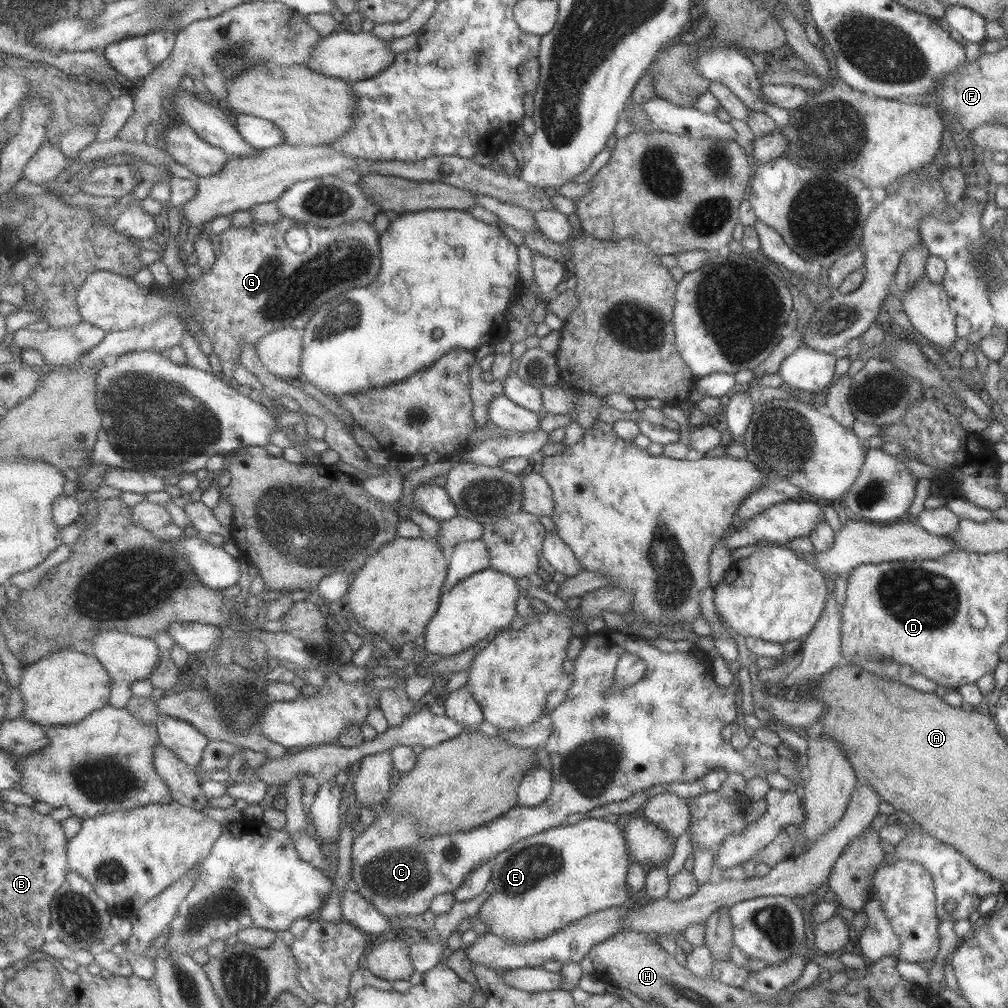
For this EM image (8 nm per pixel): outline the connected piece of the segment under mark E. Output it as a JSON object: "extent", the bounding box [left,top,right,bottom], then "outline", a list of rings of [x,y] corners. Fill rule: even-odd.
{"extent":[477,816,631,943],"outline":[[[585,816],[579,819],[576,824],[563,824],[558,827],[548,828],[546,831],[539,832],[533,836],[528,836],[526,839],[514,842],[498,854],[494,861],[494,869],[492,872],[492,884],[494,889],[491,891],[487,900],[482,904],[481,910],[478,912],[477,917],[480,918],[487,926],[491,933],[499,937],[503,937],[509,943],[525,943],[529,941],[537,941],[555,935],[555,932],[561,931],[563,927],[574,922],[574,920],[584,918],[586,914],[603,910],[612,906],[623,904],[629,900],[629,887],[626,884],[627,865],[631,861],[628,854],[628,848],[625,842],[625,837],[619,823],[604,822],[602,819],[595,819]]]}

